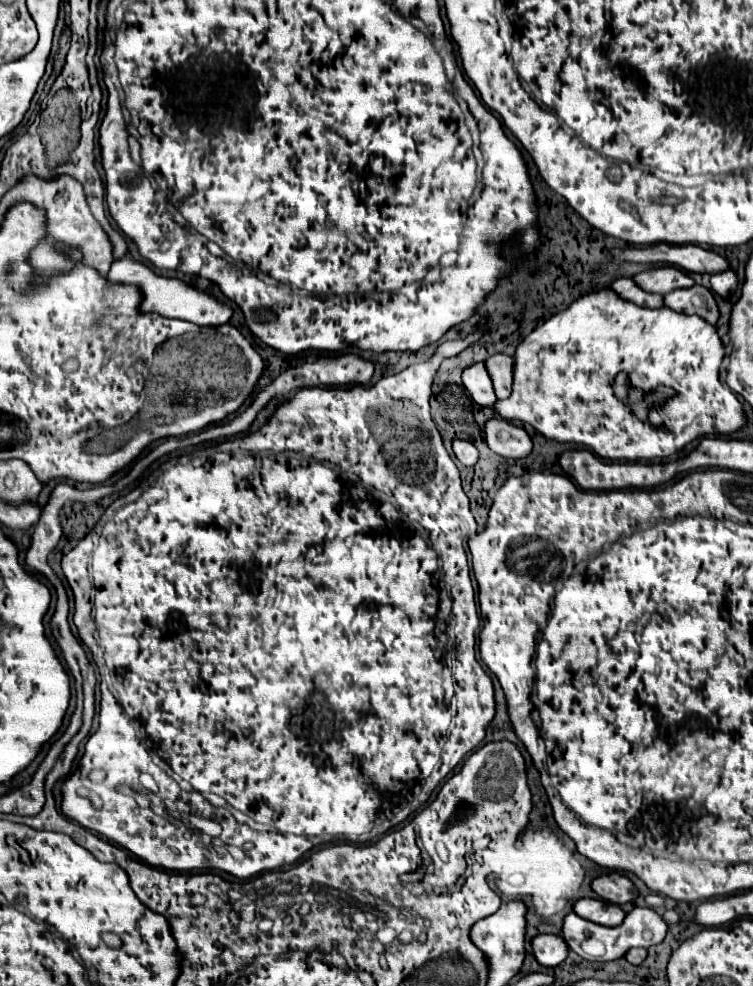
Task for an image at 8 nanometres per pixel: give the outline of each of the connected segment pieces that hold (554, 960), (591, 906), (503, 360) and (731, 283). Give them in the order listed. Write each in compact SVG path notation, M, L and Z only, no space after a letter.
M539 934L531 940L531 950L541 966L557 966L567 958L567 944L561 936Z
M579 898L573 904L573 912L585 920L591 920L595 924L601 926L619 926L625 918L625 912L615 906L615 904L607 904L601 902L597 898Z
M495 354L485 360L485 366L491 374L495 394L497 398L509 398L511 396L511 384L513 384L513 364L515 360L507 354Z
M725 270L721 274L711 276L711 290L719 294L721 298L727 298L737 288L737 274L731 270Z

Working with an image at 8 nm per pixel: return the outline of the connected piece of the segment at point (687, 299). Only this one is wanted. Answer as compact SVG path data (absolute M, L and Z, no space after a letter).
M703 286L673 290L663 300L665 300L665 306L673 308L675 312L701 316L709 324L717 324L717 320L719 320L719 310L717 310L715 298L713 298L711 290L707 290Z

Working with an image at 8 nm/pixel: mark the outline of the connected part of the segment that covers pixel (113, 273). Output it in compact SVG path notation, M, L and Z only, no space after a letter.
M121 258L115 260L111 264L111 270L107 274L107 280L111 284L133 284L141 290L143 294L143 302L139 304L141 312L157 312L165 318L179 318L179 320L187 320L193 322L197 326L221 326L225 322L229 322L231 318L231 308L227 304L217 302L213 296L199 292L197 288L177 280L177 278L163 278L157 276L153 270L149 270L145 264L129 260L129 258Z

